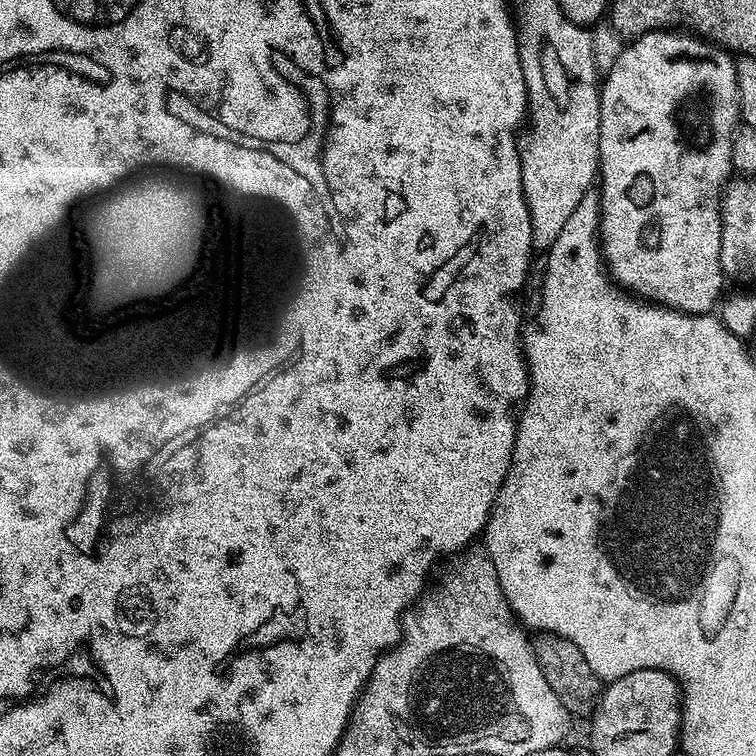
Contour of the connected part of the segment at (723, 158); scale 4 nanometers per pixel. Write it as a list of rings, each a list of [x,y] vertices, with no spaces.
[[[661,30],[637,36],[635,40],[625,43],[622,54],[618,54],[618,62],[614,62],[609,72],[603,73],[600,86],[600,174],[598,177],[600,250],[604,254],[604,262],[612,279],[631,295],[665,308],[675,308],[677,312],[708,314],[717,307],[725,291],[724,284],[726,285],[726,277],[720,265],[722,246],[720,198],[724,195],[724,189],[734,172],[732,136],[740,123],[736,60],[733,53],[691,31]]]

